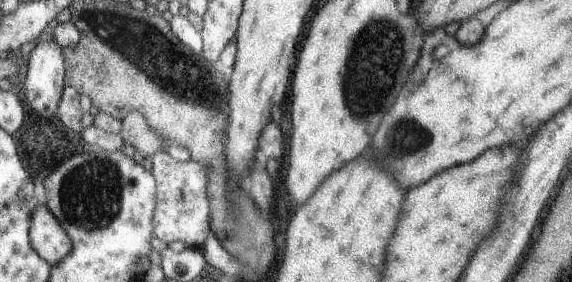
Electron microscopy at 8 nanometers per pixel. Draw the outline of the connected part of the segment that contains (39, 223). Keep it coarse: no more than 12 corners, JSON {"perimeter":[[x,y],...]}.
{"perimeter":[[40,205],[31,216],[31,240],[50,265],[73,252],[57,217]]}

